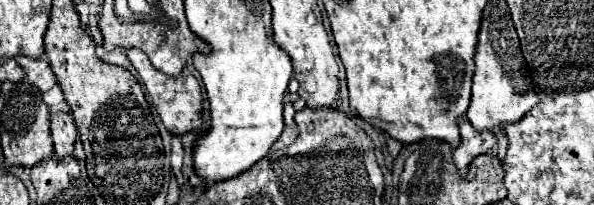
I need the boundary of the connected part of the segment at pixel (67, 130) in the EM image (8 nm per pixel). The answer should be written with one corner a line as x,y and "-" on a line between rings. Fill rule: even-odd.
59,111
51,115
51,137
57,157
67,157
73,153
73,143
77,139
77,127
71,113

